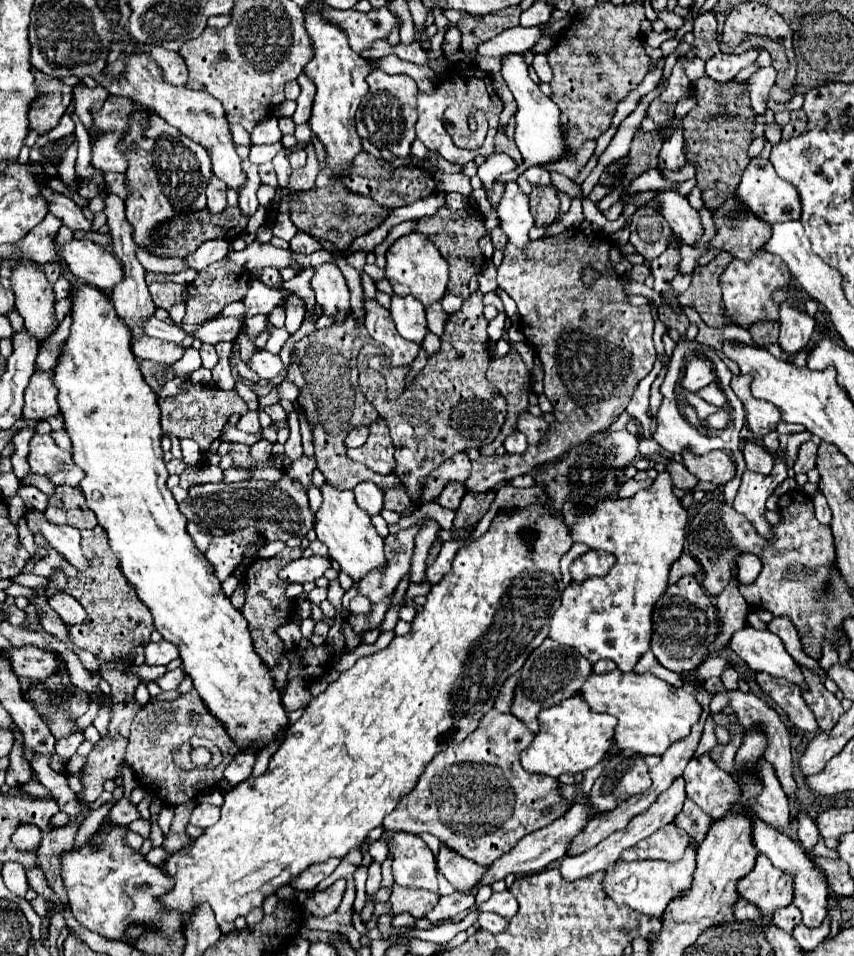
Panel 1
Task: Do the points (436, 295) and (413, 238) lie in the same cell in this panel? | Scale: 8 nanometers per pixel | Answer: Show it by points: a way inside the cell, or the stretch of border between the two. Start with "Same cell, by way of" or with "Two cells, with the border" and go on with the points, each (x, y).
Same cell, by way of (416, 258)

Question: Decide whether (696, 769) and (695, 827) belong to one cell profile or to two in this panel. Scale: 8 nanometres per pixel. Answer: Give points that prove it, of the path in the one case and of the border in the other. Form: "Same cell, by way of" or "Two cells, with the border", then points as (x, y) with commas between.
Two cells, with the border (687, 798), (690, 798), (702, 811), (705, 811), (708, 815), (710, 815), (713, 821)

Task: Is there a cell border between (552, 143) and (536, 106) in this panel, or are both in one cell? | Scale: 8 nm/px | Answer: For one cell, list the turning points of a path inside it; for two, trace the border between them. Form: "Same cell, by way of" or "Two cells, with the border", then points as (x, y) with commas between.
Same cell, by way of (546, 125)

